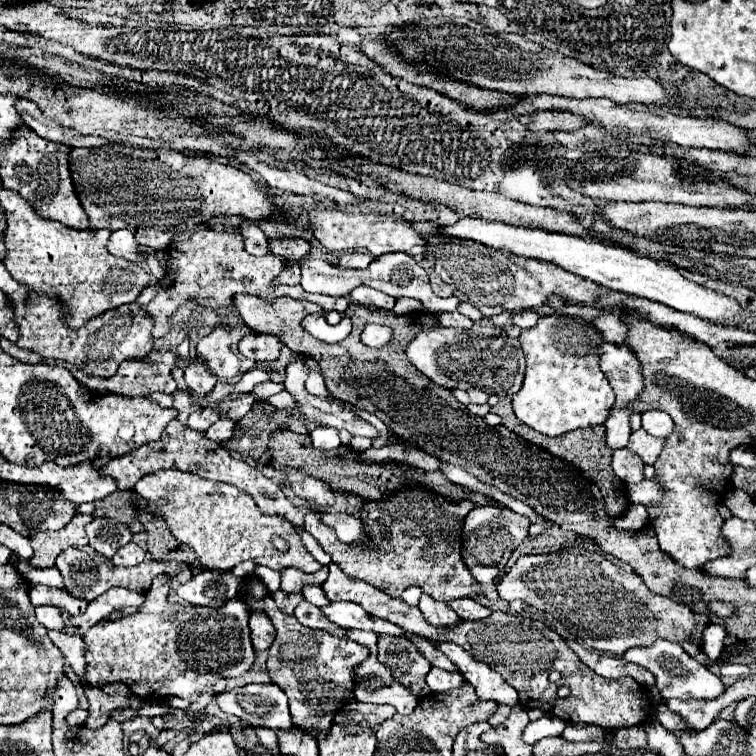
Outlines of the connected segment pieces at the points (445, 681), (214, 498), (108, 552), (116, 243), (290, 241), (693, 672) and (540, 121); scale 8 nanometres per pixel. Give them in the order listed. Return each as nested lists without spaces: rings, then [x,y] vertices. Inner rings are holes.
[[[432,667],[428,677],[426,677],[426,683],[430,687],[432,693],[444,693],[444,691],[452,691],[456,687],[460,687],[460,683],[464,681],[464,677],[456,671],[456,673],[448,673],[448,671],[442,671],[438,667]]]
[[[176,469],[148,473],[136,483],[136,487],[144,489],[144,495],[152,497],[152,505],[160,505],[154,507],[154,511],[162,513],[172,535],[196,551],[196,561],[192,567],[228,571],[240,561],[256,561],[256,565],[266,565],[276,571],[296,567],[304,573],[316,573],[322,567],[308,553],[292,523],[280,517],[264,515],[256,507],[254,499],[236,487],[212,483],[200,475],[190,475]],[[274,535],[288,541],[286,553],[272,545]]]
[[[96,517],[86,527],[90,545],[104,557],[112,557],[120,545],[126,545],[132,539],[130,527],[124,525],[108,525],[106,517]]]
[[[120,229],[120,231],[112,233],[112,237],[108,241],[108,251],[112,255],[116,255],[116,257],[124,257],[124,259],[134,261],[134,263],[144,261],[142,259],[142,251],[140,251],[140,247],[138,247],[132,231],[128,231],[128,229],[126,231]]]
[[[282,237],[282,239],[270,239],[270,253],[282,255],[288,261],[300,261],[310,253],[310,243],[298,237]]]
[[[656,641],[650,647],[636,647],[624,653],[626,661],[638,663],[652,671],[656,675],[656,687],[662,700],[666,703],[672,697],[676,699],[716,699],[718,695],[724,693],[724,683],[718,675],[714,675],[708,667],[700,665],[696,659],[692,659],[680,645],[670,643],[670,641]]]
[[[538,111],[534,121],[528,125],[532,131],[576,131],[580,127],[588,125],[588,121],[582,115],[576,115],[572,111]]]

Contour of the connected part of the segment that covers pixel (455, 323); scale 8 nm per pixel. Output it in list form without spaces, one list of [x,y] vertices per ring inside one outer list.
[[[454,311],[454,313],[440,313],[440,315],[438,315],[438,319],[440,319],[440,323],[442,323],[444,327],[460,327],[460,329],[470,329],[470,327],[474,325],[468,317],[460,315],[458,311]]]

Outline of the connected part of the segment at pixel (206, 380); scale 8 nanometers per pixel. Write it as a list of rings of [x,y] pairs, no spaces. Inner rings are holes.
[[[194,357],[184,367],[184,381],[188,383],[188,389],[192,395],[208,395],[216,385],[218,377],[210,371],[210,367],[202,359]]]

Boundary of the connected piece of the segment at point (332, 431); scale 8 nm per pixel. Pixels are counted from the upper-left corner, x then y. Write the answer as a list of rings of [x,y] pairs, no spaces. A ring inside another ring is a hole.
[[[318,425],[318,427],[310,433],[310,439],[312,439],[312,445],[314,445],[316,449],[329,451],[340,447],[340,437],[338,437],[338,429],[336,429],[336,427]]]

